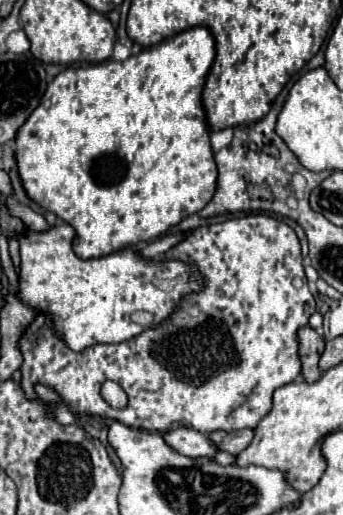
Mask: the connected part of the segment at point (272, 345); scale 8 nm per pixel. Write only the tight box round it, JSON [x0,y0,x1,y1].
[19,215,317,433]

